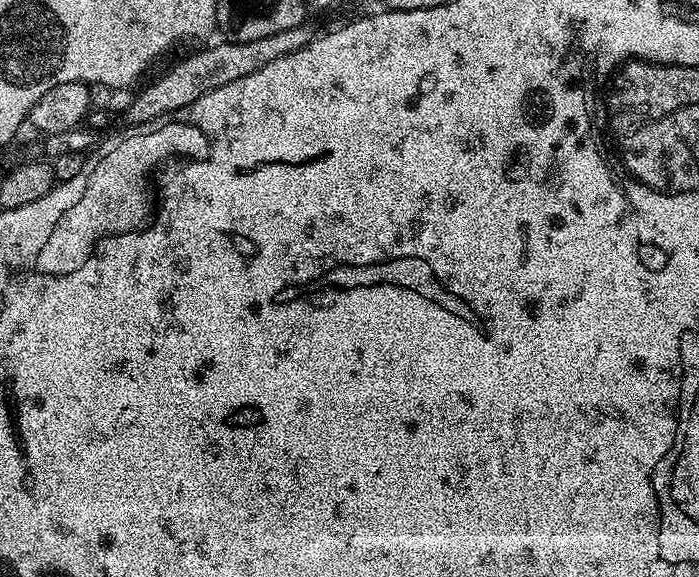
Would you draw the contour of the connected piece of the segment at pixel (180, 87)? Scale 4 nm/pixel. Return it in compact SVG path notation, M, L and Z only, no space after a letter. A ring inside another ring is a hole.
M308 26L278 30L278 34L269 34L266 38L254 38L254 42L219 42L204 48L201 52L192 52L184 56L173 68L168 68L153 84L148 84L128 104L124 116L129 125L154 122L158 118L169 115L183 108L188 108L202 94L210 90L218 90L218 86L226 86L229 82L238 82L238 78L246 78L246 74L254 74L254 70L262 70L266 62L274 62L274 58L282 58L286 54L294 54L299 48L307 46L313 39L314 32Z

